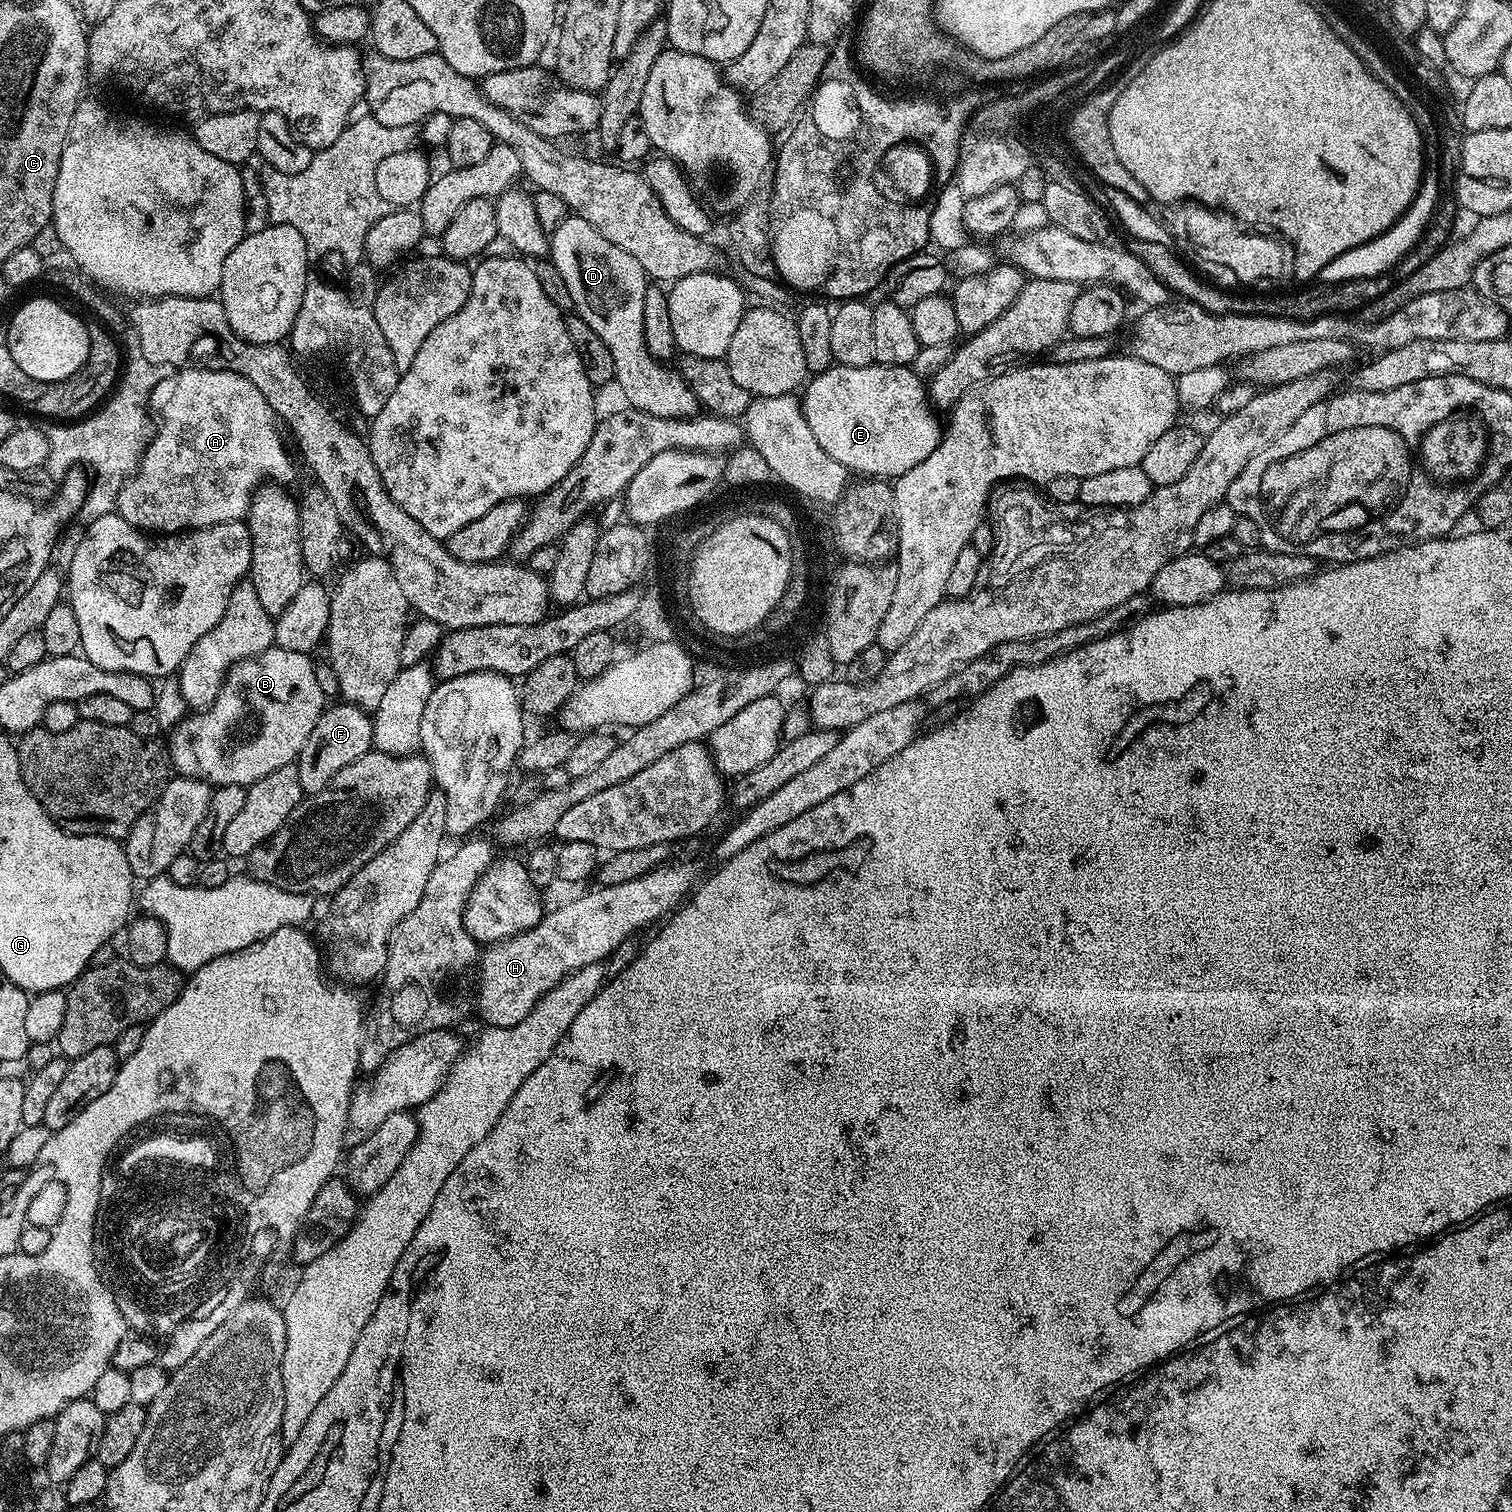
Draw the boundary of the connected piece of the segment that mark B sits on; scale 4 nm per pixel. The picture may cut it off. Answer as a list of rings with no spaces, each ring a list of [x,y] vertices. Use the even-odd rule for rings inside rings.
[[[275,646],[240,660],[228,672],[224,684],[218,690],[216,701],[203,710],[185,715],[171,729],[172,745],[166,748],[171,767],[181,777],[202,780],[211,786],[247,786],[258,778],[266,778],[266,774],[274,774],[278,766],[293,763],[299,757],[302,746],[306,746],[310,730],[314,730],[326,707],[326,697],[322,690],[318,690],[318,678],[314,678],[313,663],[311,655]]]

